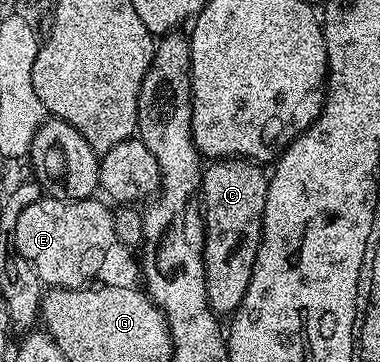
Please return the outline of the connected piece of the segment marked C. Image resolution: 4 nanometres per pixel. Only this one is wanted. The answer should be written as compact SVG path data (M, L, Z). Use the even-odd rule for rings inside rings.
M221 158L203 170L203 266L206 268L207 299L218 315L234 313L249 288L253 264L263 235L268 171L245 158Z

